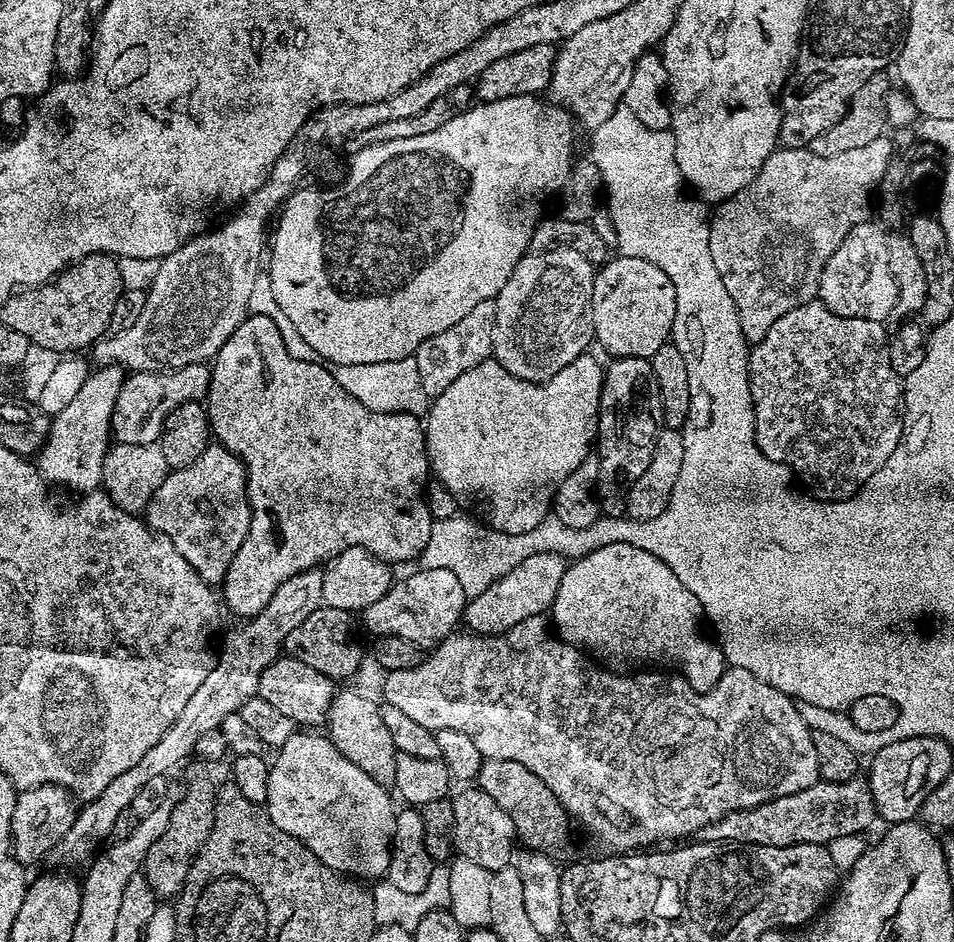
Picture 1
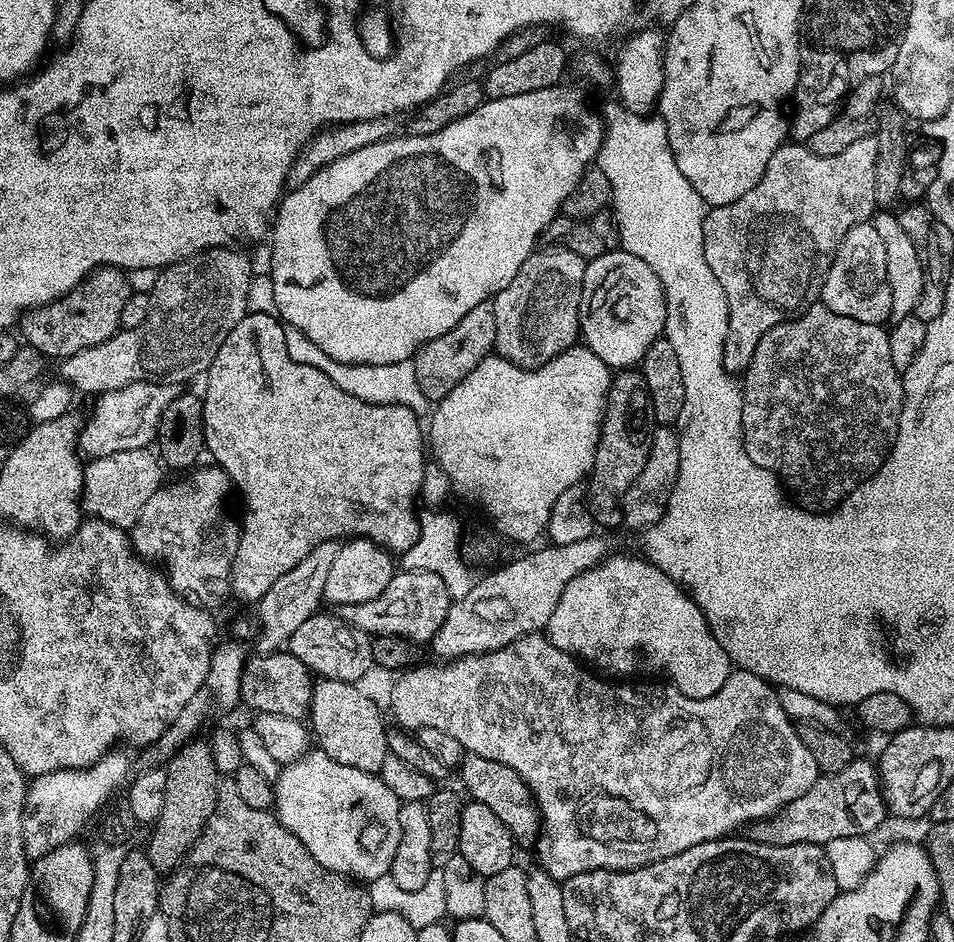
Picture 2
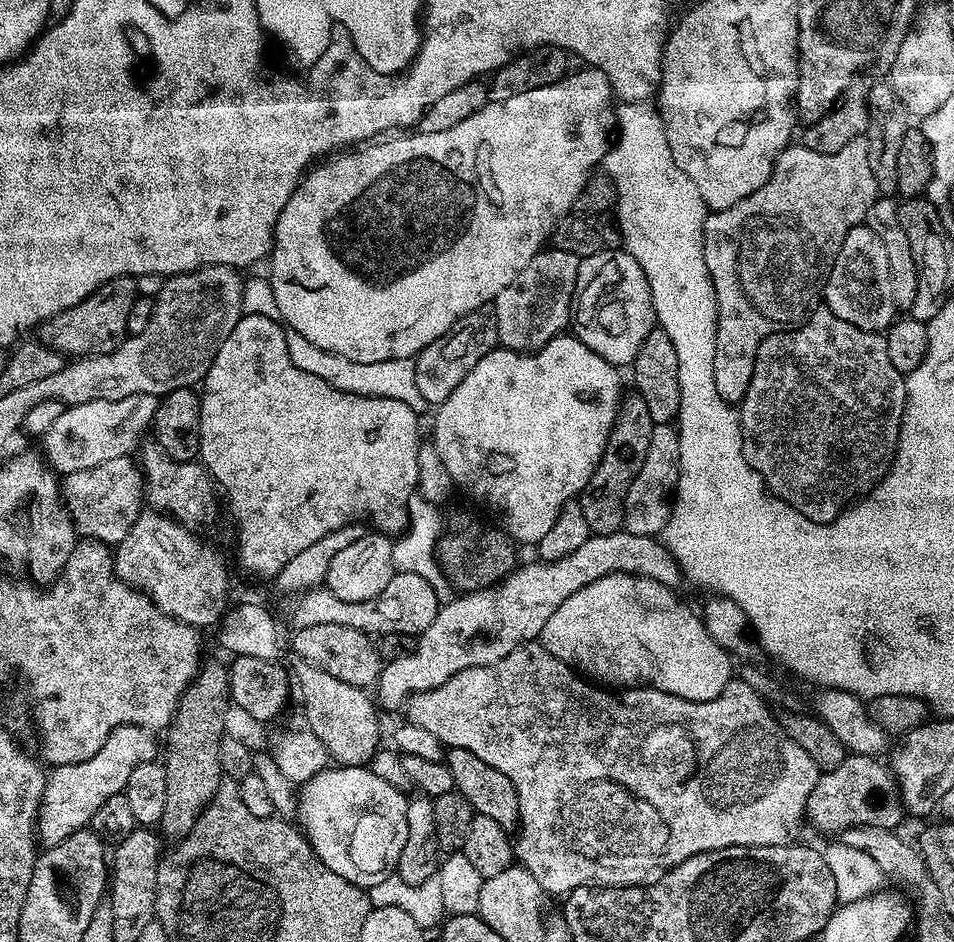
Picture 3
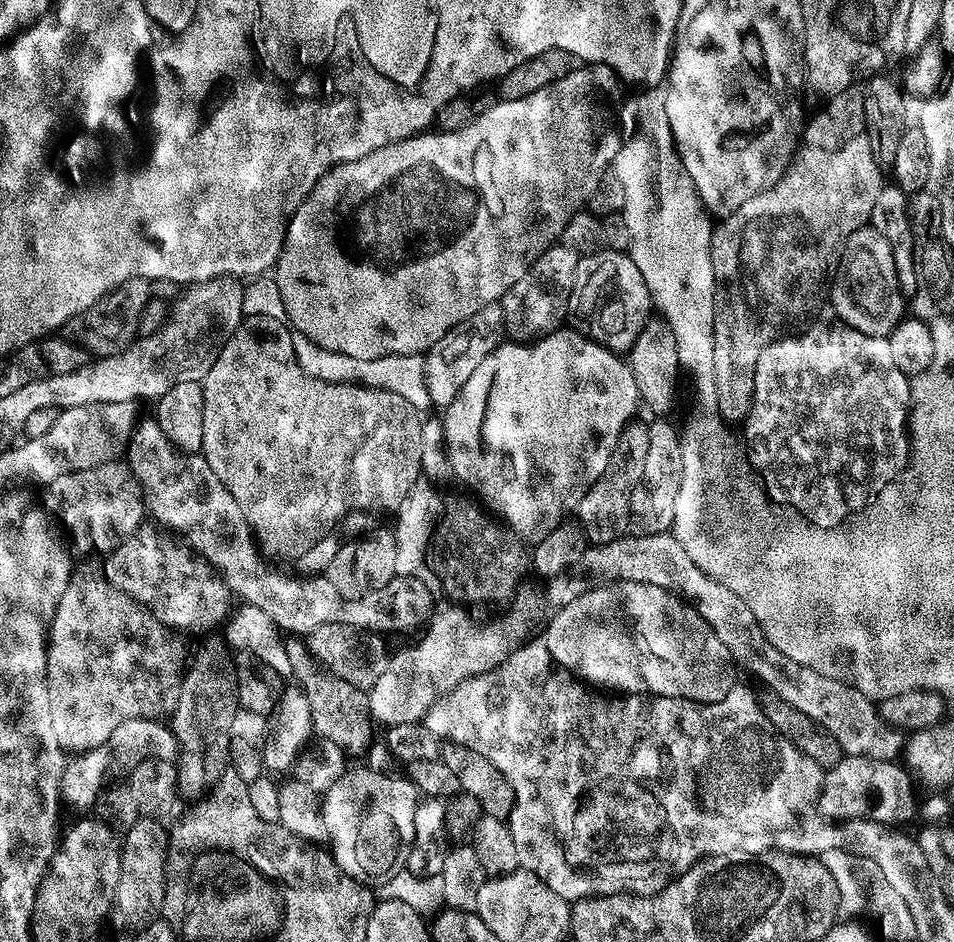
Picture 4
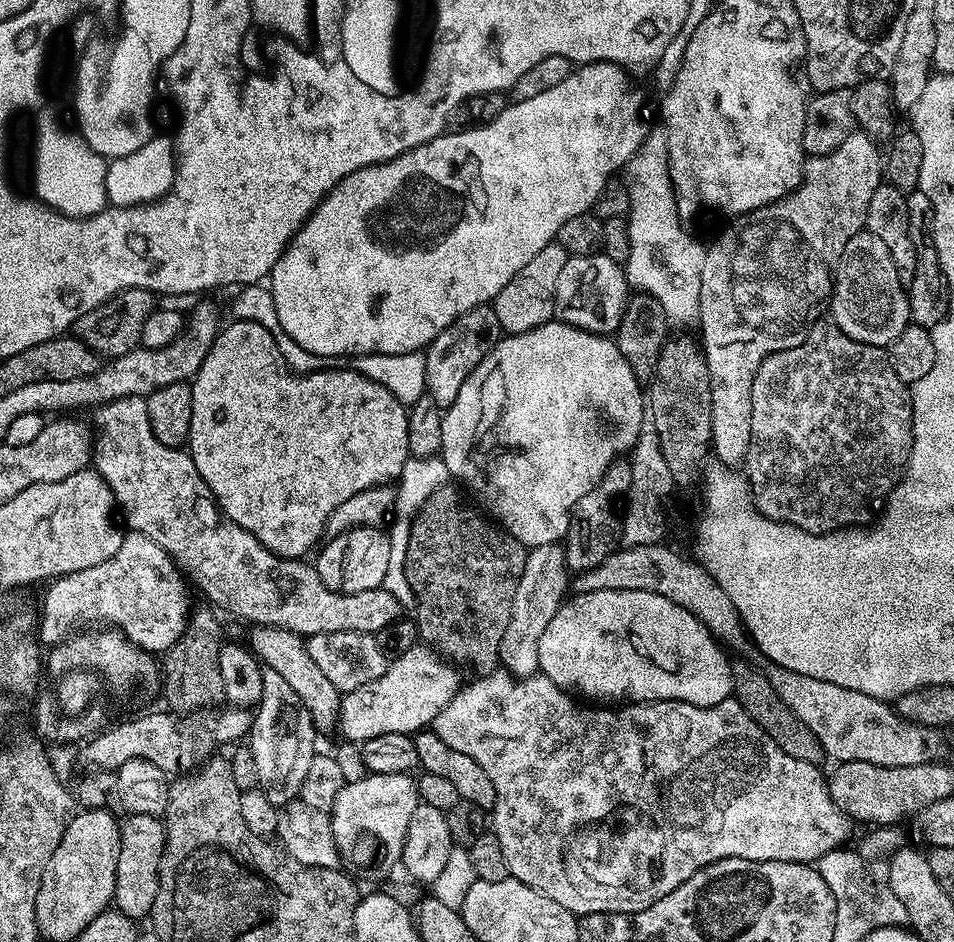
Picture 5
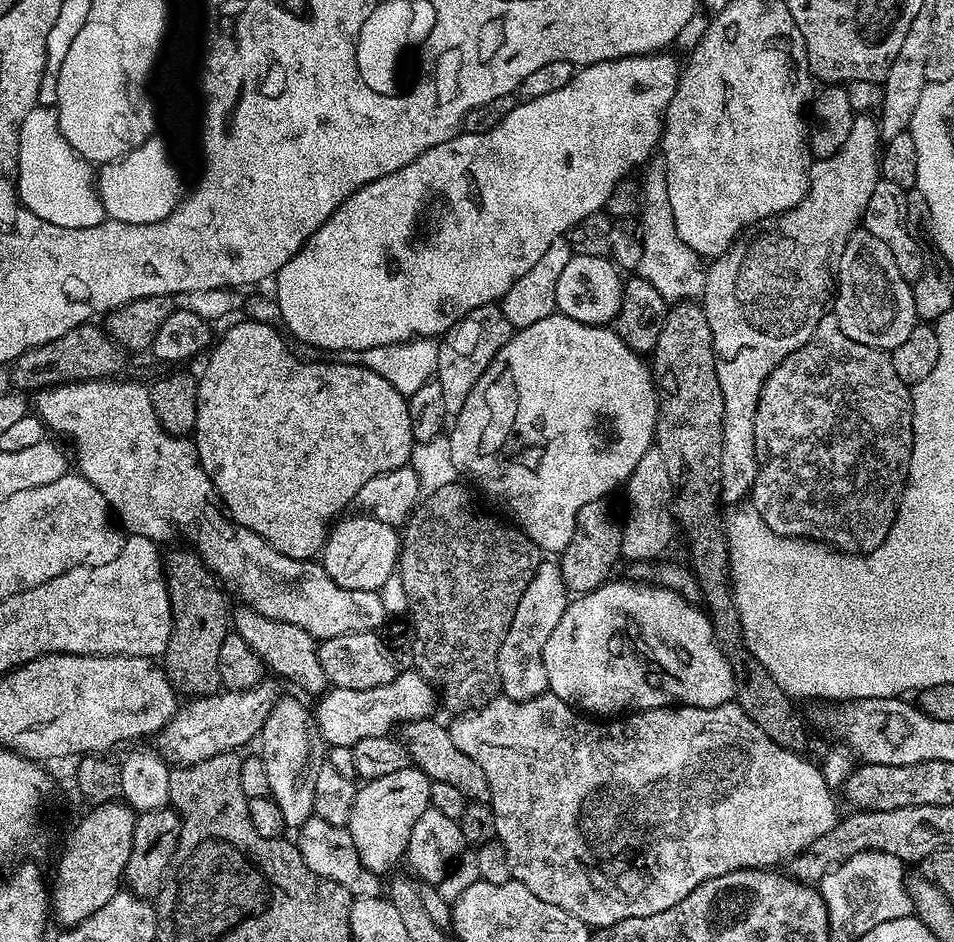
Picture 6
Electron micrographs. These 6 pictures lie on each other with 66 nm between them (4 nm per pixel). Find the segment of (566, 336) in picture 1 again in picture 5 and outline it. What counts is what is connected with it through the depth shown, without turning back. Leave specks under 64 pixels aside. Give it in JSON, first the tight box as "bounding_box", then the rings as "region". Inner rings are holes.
{"bounding_box":[490,242,569,333],"region":[[[558,242],[547,244],[502,290],[496,295],[490,307],[498,314],[498,322],[505,333],[525,332],[548,323],[556,316],[556,283],[562,266],[566,266],[569,254]]]}

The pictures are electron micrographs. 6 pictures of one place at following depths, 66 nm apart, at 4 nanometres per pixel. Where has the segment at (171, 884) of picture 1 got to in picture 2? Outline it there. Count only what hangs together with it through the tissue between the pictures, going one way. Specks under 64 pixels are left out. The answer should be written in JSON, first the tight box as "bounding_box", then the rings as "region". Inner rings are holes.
{"bounding_box":[146,742,222,873],"region":[[[191,742],[172,754],[166,764],[168,781],[166,782],[166,802],[162,805],[162,814],[151,829],[152,837],[148,840],[146,851],[157,873],[171,873],[192,849],[192,844],[199,838],[204,823],[214,814],[216,795],[220,789],[222,776],[215,768],[211,746],[208,742]]]}

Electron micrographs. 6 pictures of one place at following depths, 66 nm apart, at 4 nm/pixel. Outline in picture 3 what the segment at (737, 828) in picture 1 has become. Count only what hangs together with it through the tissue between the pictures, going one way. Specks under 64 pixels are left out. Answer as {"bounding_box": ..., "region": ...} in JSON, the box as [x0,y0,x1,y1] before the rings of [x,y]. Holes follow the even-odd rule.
{"bounding_box":[807,754,906,832],"region":[[[848,754],[834,770],[821,771],[814,790],[810,790],[807,823],[812,823],[820,832],[848,832],[851,828],[899,829],[906,809],[900,802],[900,790],[889,765],[878,761],[876,756]]]}

